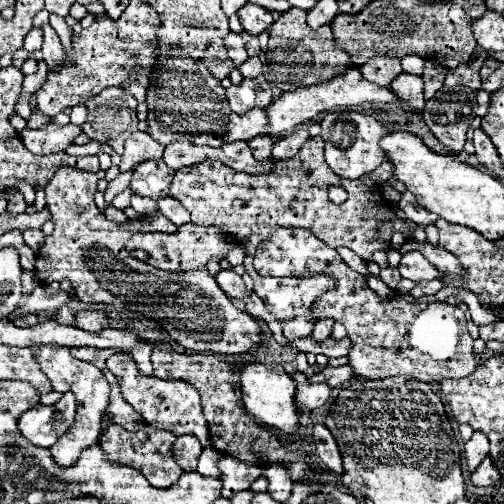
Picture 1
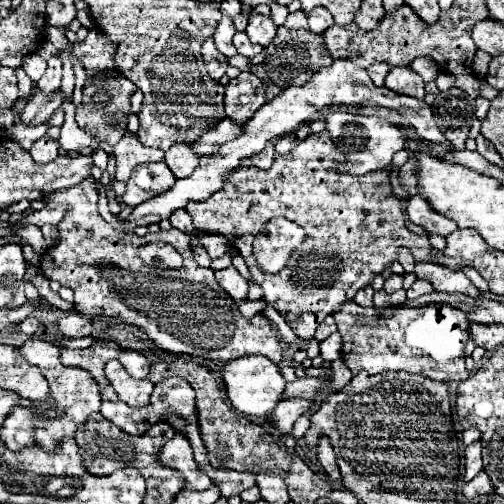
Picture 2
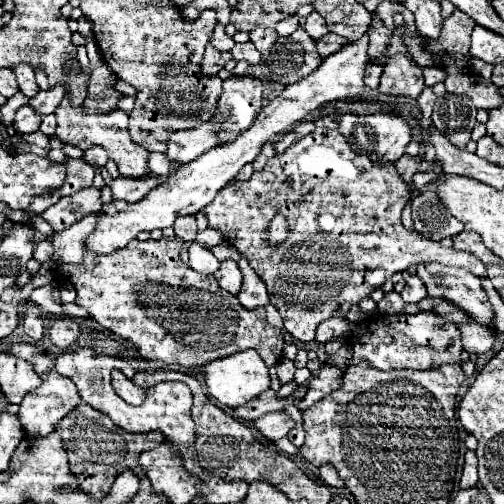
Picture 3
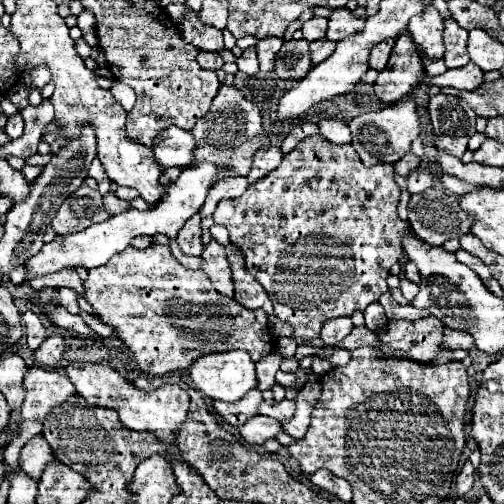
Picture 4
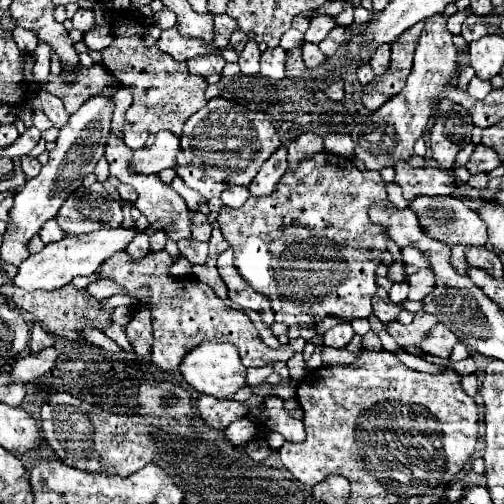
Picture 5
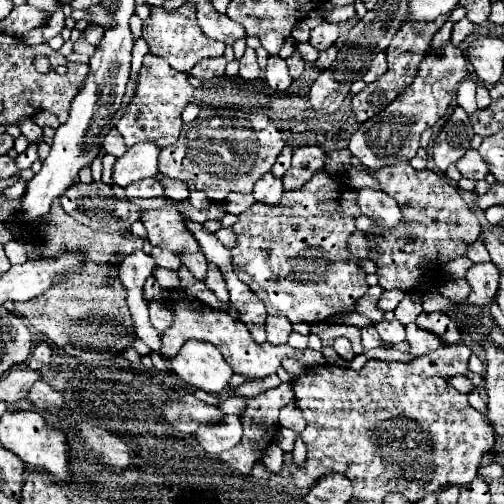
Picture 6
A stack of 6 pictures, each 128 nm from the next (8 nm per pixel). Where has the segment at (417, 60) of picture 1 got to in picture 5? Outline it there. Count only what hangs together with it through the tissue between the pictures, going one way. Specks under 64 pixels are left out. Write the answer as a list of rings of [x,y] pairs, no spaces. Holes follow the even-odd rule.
[[[476,76],[470,80],[470,86],[468,86],[468,94],[476,100],[484,100],[486,94],[490,92],[490,82],[484,82],[484,80],[478,80]]]

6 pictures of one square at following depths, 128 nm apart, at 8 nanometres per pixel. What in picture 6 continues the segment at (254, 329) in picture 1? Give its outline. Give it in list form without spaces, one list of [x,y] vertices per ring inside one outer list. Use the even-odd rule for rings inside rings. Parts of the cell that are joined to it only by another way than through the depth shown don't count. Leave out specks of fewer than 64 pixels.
[[[186,296],[180,302],[170,304],[170,306],[172,306],[172,312],[174,312],[174,324],[170,326],[170,330],[166,330],[162,334],[162,350],[160,350],[160,354],[164,356],[164,360],[170,360],[172,356],[176,356],[176,352],[182,348],[182,344],[186,340],[194,338],[194,340],[202,340],[202,342],[214,344],[222,352],[222,356],[228,360],[228,364],[232,364],[234,374],[240,374],[246,380],[262,380],[262,378],[266,378],[270,374],[276,374],[276,368],[280,366],[280,362],[284,358],[296,358],[296,360],[302,360],[302,362],[312,362],[310,358],[306,358],[304,352],[296,352],[288,344],[282,344],[282,346],[256,344],[252,340],[248,328],[240,320],[232,318],[226,312],[210,310],[206,304],[198,302],[196,298]]]

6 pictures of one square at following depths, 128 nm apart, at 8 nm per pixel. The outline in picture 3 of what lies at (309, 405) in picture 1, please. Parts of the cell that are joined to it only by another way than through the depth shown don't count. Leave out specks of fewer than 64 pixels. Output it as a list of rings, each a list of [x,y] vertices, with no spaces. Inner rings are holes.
[[[270,412],[270,414],[264,414],[262,418],[258,418],[254,422],[254,428],[270,442],[278,440],[278,438],[284,438],[292,428],[294,428],[294,422],[284,414],[284,412]]]

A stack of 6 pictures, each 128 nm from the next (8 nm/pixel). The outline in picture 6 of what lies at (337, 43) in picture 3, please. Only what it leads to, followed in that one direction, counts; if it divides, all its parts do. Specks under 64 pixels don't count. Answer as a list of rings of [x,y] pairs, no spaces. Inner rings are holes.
[[[306,42],[306,44],[298,44],[296,48],[298,48],[300,56],[302,56],[308,64],[314,64],[314,62],[316,62],[316,58],[318,58],[318,54],[320,54],[320,52],[318,52],[312,44],[308,44],[308,42]]]

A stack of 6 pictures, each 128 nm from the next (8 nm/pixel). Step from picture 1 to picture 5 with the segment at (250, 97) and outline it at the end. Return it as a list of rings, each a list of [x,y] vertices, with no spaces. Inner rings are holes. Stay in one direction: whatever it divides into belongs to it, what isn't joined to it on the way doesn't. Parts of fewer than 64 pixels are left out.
[[[212,98],[184,124],[184,132],[180,136],[180,156],[176,156],[174,172],[188,188],[210,200],[220,196],[228,186],[248,186],[268,156],[272,156],[272,152],[280,146],[280,136],[266,114],[238,110],[230,100]]]

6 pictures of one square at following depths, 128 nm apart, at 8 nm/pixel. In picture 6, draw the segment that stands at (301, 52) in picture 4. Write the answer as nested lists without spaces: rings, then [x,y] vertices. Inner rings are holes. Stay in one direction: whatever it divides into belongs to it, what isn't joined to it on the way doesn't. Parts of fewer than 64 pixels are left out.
[[[294,52],[286,62],[290,66],[290,76],[292,78],[298,78],[302,74],[302,70],[304,70],[304,60],[298,56],[298,52]]]

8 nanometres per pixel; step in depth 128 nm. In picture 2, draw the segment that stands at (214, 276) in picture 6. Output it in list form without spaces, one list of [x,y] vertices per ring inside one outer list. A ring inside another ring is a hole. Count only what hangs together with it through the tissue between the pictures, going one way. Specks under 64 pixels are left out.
[[[228,266],[226,270],[218,270],[216,280],[236,302],[244,300],[246,292],[248,292],[248,282],[238,274],[238,270],[234,266]]]

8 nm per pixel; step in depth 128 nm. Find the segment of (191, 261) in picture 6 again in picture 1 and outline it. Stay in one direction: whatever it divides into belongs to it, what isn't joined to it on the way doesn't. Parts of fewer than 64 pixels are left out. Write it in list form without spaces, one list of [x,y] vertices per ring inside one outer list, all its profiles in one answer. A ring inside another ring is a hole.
[[[170,196],[160,198],[160,200],[158,200],[158,208],[160,208],[160,212],[162,212],[172,224],[176,224],[176,226],[190,222],[188,210],[186,210],[178,200],[172,200]]]

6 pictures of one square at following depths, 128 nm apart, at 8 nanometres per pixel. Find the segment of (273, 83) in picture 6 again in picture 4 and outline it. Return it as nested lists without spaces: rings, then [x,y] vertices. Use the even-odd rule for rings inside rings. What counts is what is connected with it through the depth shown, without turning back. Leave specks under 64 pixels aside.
[[[264,38],[256,44],[258,48],[258,60],[260,60],[260,70],[268,72],[268,70],[274,70],[274,62],[276,62],[276,54],[278,50],[282,48],[284,40],[278,40],[278,38]]]

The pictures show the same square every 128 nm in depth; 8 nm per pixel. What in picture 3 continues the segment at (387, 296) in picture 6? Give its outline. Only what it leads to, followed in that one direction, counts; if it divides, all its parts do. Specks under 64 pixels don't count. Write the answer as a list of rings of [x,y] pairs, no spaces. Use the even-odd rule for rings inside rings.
[[[410,276],[406,280],[406,286],[400,292],[400,296],[404,302],[420,302],[422,298],[426,298],[426,288],[418,276]]]

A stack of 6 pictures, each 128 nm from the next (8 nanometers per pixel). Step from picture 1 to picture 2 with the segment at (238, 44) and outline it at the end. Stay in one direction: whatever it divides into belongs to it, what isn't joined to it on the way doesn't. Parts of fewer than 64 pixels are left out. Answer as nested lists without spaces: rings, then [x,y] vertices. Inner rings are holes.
[[[224,16],[224,18],[218,22],[213,38],[217,49],[222,52],[226,58],[236,54],[236,48],[234,48],[233,44],[233,37],[235,33],[236,29],[232,18]]]

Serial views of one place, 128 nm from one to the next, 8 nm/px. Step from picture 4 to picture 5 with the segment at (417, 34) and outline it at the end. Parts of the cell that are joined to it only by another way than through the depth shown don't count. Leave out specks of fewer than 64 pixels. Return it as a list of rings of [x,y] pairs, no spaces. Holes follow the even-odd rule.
[[[442,14],[430,16],[416,46],[414,66],[402,92],[366,116],[366,122],[354,126],[352,142],[356,148],[356,158],[362,160],[368,170],[382,170],[384,166],[394,166],[396,162],[408,160],[414,154],[414,142],[422,136],[430,116],[434,114],[434,100],[442,98],[456,72],[458,50],[452,42],[452,34],[446,28],[446,20]]]

